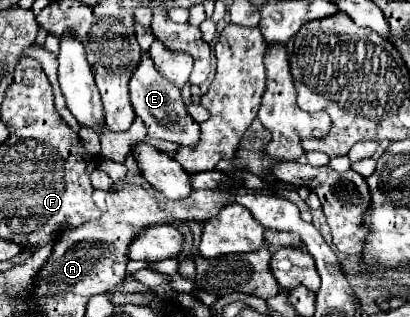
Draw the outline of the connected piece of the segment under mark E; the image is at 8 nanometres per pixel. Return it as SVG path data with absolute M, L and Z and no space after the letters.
M142 51L140 63L138 63L136 71L132 73L132 79L130 79L130 101L132 101L132 107L134 107L136 115L144 121L148 137L168 139L168 141L174 141L178 145L196 145L198 143L200 127L186 113L180 89L176 85L170 85L170 81L166 81L158 73L158 69L154 69L154 61L150 61L150 53L148 51Z

